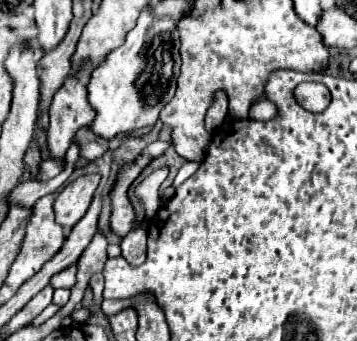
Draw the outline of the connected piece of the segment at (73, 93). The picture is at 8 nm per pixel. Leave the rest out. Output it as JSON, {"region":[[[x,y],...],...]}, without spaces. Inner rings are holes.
{"region":[[[87,62],[87,68],[81,68],[79,74],[71,74],[69,80],[59,88],[59,92],[55,94],[55,98],[51,102],[51,108],[49,108],[51,124],[49,124],[49,136],[47,136],[51,158],[61,160],[65,156],[67,148],[71,146],[77,130],[85,128],[85,126],[91,126],[91,122],[95,120],[95,110],[87,100],[87,82],[91,78],[91,72],[93,72],[93,64]]]}

